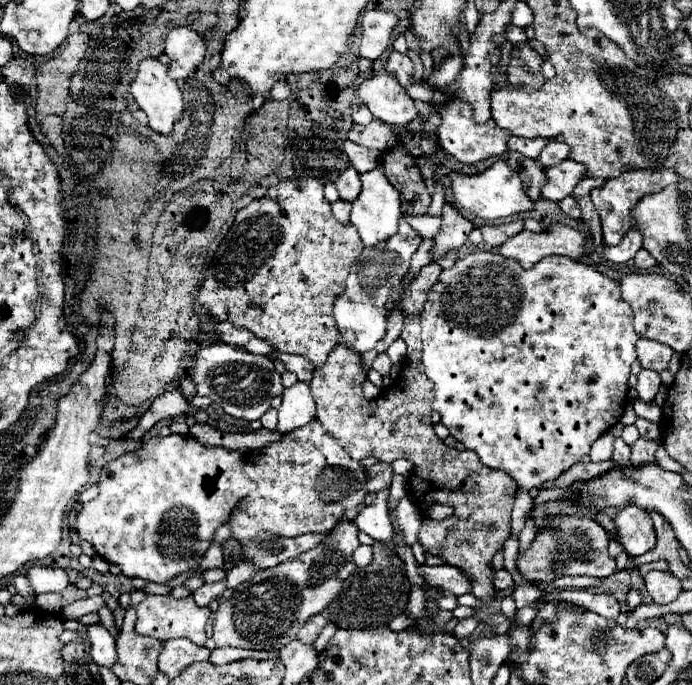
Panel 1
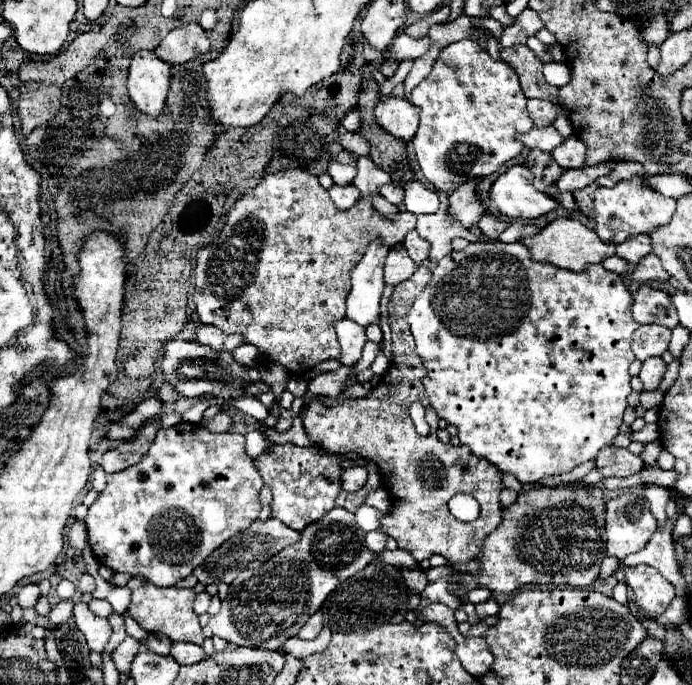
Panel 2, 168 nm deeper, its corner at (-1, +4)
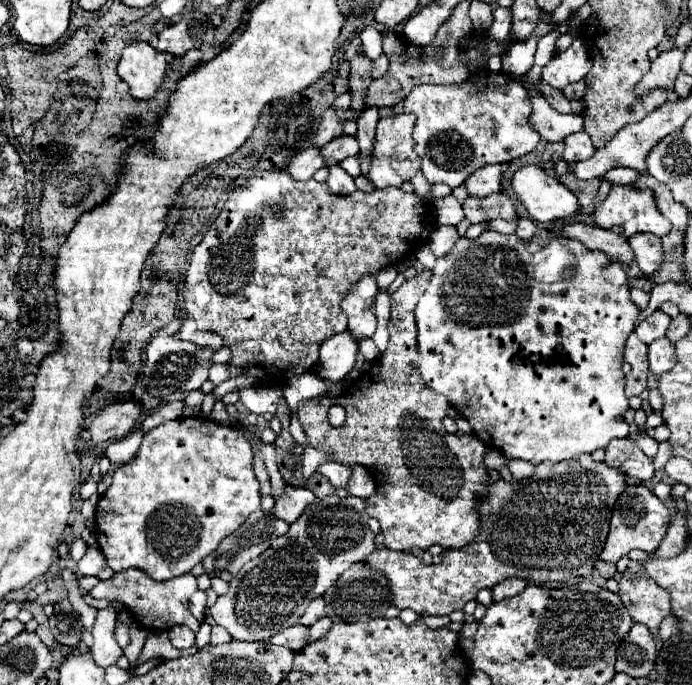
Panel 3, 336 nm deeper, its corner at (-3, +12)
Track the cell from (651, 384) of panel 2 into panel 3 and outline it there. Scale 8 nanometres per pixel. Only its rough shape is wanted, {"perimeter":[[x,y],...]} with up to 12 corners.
{"perimeter":[[668,338],[650,344],[648,362],[654,374],[676,364],[676,350]]}

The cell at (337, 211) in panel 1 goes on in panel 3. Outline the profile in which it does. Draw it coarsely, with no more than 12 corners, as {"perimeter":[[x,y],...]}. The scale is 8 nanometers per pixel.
{"perimeter":[[330,166],[326,184],[334,194],[352,194],[354,178],[340,168]]}

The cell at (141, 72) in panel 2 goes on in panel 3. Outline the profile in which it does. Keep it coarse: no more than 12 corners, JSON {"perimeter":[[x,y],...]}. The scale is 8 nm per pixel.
{"perimeter":[[134,42],[122,50],[118,76],[134,98],[152,98],[166,54]]}

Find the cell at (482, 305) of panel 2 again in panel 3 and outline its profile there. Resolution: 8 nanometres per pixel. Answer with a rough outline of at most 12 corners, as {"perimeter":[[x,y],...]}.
{"perimeter":[[542,230],[438,258],[420,374],[540,464],[628,436],[620,262]]}

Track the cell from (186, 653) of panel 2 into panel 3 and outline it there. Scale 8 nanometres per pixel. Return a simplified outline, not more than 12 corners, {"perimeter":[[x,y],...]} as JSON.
{"perimeter":[[172,626],[172,646],[188,650],[194,646],[194,632],[188,626]]}

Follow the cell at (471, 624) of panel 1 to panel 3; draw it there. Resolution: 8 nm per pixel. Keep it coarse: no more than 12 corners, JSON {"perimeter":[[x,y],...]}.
{"perimeter":[[508,578],[492,588],[494,600],[516,596],[528,586],[522,578]]}

